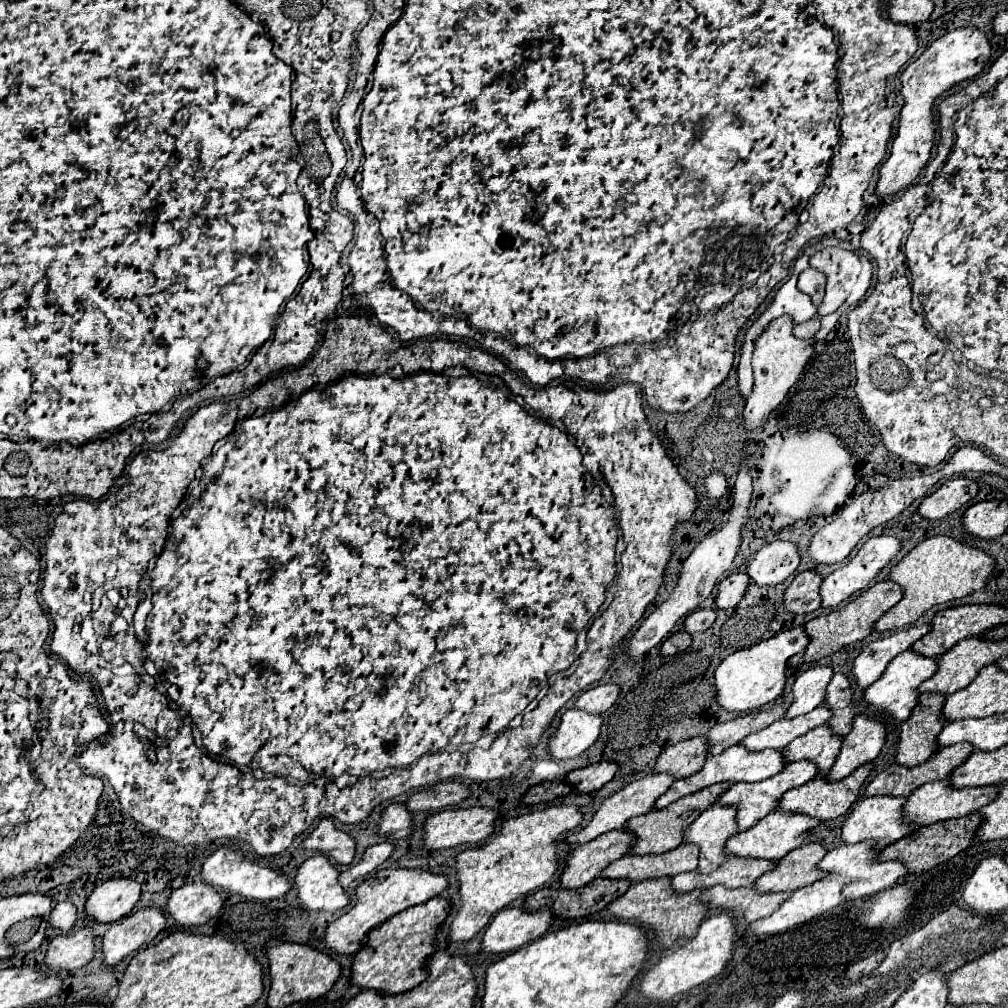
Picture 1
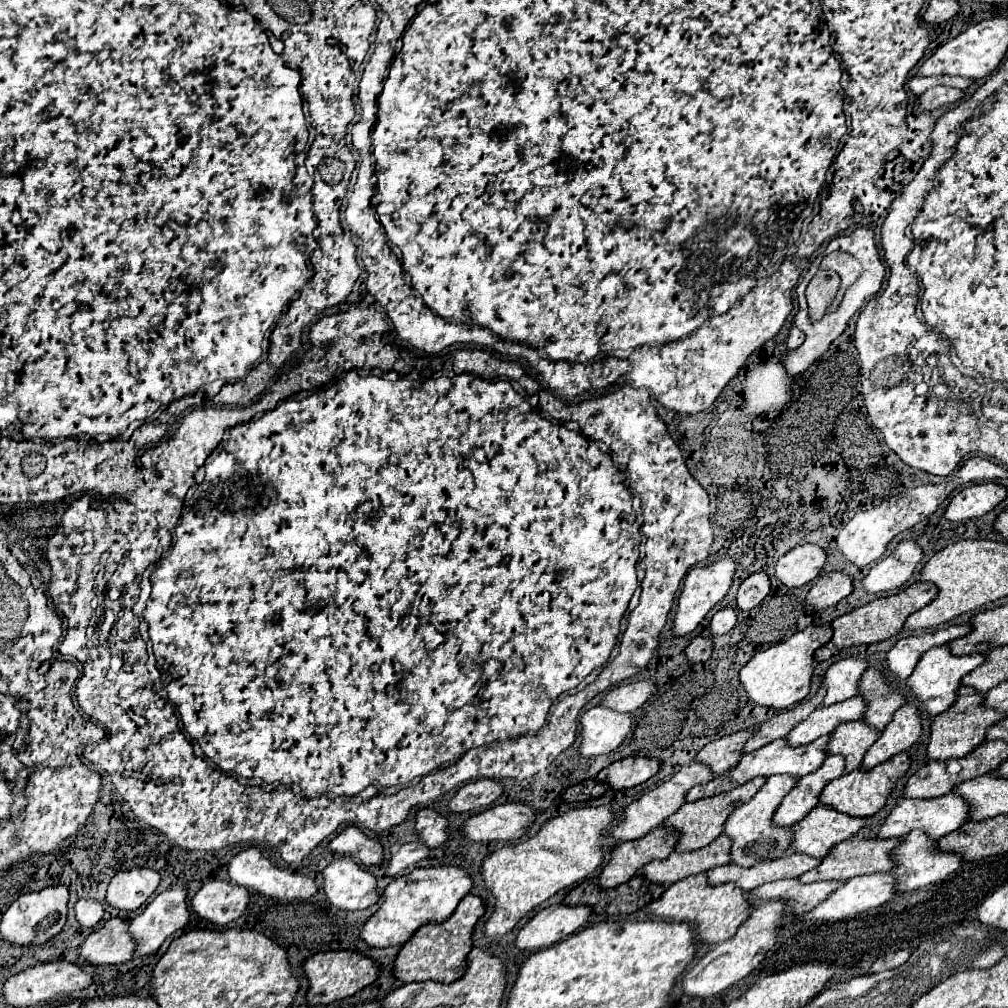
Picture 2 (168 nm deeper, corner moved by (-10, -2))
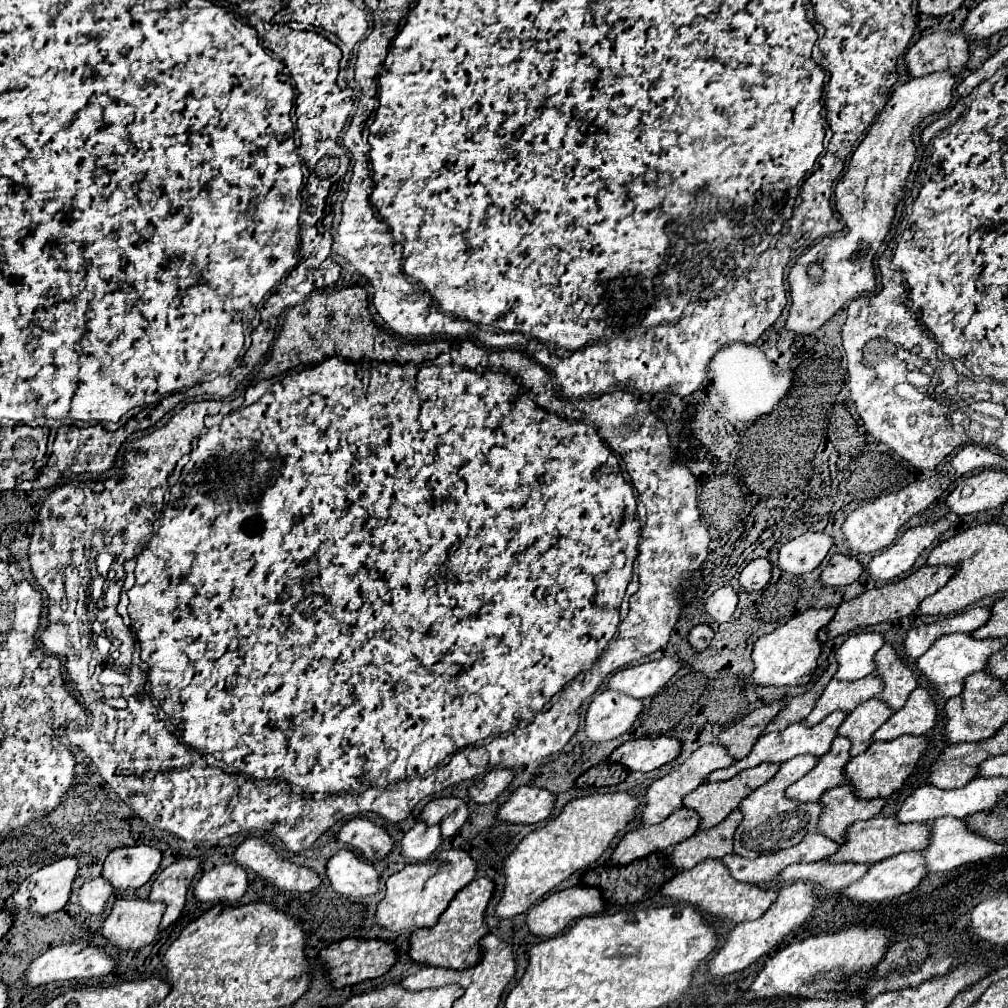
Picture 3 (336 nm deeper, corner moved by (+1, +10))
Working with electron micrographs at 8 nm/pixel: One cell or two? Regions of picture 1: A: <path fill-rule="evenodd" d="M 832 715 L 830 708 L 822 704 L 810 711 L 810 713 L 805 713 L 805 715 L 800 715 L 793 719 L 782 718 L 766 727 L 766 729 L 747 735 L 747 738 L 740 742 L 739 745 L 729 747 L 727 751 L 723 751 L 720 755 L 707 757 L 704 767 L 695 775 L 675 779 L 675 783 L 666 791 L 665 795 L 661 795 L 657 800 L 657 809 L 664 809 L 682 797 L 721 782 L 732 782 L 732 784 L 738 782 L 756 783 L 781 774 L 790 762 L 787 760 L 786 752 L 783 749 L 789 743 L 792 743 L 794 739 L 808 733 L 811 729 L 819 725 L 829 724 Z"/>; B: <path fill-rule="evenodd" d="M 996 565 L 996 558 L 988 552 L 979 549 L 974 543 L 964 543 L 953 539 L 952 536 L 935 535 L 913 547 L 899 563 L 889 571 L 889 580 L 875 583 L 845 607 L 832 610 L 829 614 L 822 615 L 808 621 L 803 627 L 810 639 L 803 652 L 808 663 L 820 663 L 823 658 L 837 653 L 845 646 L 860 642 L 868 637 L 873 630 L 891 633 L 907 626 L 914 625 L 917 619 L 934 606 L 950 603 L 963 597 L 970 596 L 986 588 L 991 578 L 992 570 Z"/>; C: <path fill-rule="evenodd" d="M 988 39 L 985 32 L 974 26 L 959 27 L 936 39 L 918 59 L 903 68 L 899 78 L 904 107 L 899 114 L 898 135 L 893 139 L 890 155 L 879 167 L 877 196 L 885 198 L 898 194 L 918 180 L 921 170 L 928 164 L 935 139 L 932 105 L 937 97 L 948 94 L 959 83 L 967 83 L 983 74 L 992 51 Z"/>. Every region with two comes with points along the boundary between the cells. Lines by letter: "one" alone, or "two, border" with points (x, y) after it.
A: two, border (739, 744), (755, 751), (764, 748), (778, 748), (782, 750)
B: two, border (888, 580), (896, 582), (902, 588), (903, 595), (874, 624), (874, 629)
C: one

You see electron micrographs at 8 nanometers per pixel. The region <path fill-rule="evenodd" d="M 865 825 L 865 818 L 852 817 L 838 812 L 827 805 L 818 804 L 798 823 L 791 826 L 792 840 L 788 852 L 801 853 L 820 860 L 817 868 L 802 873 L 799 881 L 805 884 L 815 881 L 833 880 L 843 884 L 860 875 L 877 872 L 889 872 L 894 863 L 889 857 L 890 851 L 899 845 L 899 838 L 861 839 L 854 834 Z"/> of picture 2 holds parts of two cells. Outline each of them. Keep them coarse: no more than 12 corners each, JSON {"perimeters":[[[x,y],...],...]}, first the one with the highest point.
{"perimeters":[[[818,804],[791,826],[788,852],[822,860],[865,818]],[[848,838],[830,849],[805,884],[843,884],[860,875],[889,872],[899,838]]]}

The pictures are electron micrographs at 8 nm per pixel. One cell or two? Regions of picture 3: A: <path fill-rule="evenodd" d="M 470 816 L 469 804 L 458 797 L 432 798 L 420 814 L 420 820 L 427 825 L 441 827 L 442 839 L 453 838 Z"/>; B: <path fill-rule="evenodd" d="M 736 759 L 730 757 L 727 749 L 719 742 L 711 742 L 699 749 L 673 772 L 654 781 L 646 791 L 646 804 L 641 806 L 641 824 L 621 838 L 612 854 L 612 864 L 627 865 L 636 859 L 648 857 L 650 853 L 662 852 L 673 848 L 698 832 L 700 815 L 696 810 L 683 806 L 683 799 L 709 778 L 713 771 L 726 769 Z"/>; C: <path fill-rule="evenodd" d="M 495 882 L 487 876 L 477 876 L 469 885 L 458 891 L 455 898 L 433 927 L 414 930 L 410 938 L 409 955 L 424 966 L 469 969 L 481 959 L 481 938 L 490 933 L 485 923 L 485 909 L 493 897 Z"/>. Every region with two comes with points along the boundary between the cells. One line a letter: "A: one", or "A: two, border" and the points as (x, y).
A: one
B: two, border (682, 806), (658, 823), (641, 824)
C: one

